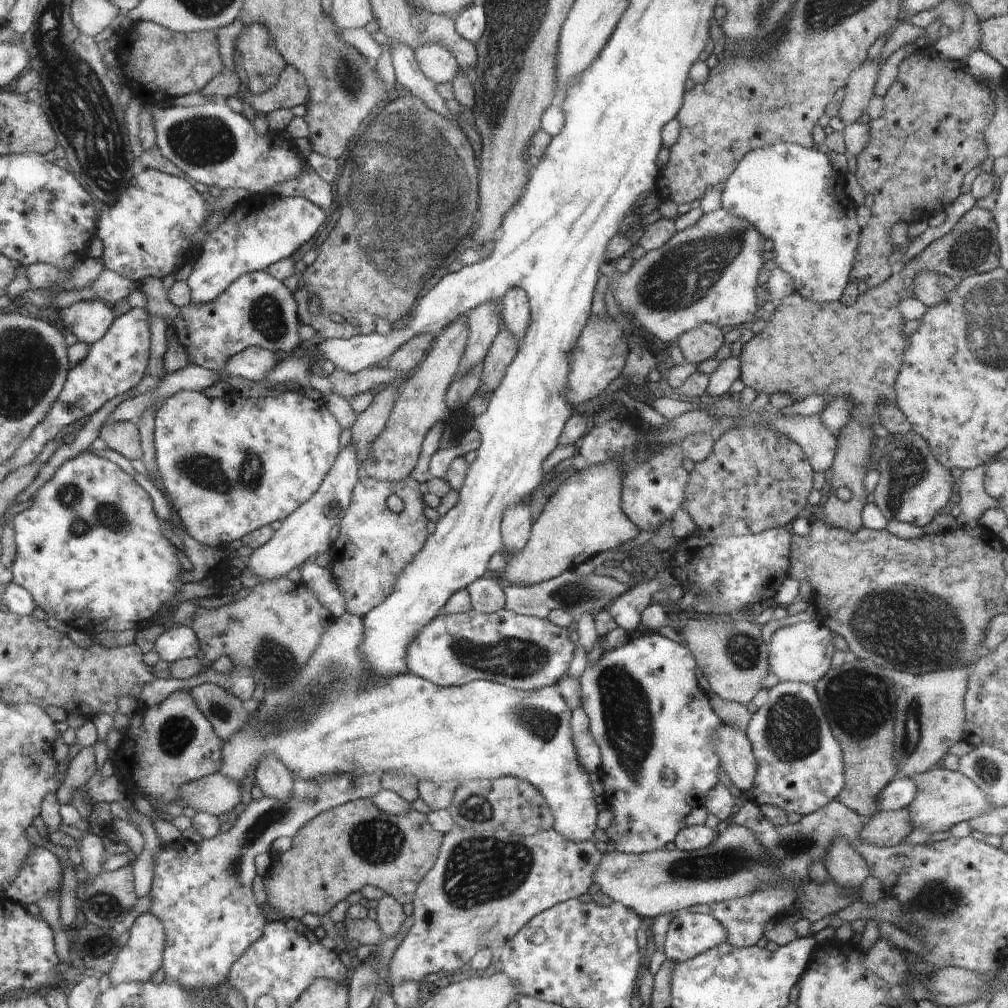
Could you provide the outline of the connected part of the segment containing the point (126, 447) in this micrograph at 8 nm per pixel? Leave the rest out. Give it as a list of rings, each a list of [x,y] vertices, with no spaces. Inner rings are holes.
[[[108,420],[101,430],[101,438],[110,449],[123,454],[130,461],[144,458],[140,426],[135,422]]]

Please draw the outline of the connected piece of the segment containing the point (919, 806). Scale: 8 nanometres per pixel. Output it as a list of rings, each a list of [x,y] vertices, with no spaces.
[[[936,766],[919,774],[915,779],[918,792],[912,803],[908,804],[912,830],[919,828],[931,834],[943,832],[950,830],[954,824],[982,816],[990,808],[996,807],[988,802],[986,792],[976,786],[971,777],[964,776],[960,771],[950,771],[945,767]]]

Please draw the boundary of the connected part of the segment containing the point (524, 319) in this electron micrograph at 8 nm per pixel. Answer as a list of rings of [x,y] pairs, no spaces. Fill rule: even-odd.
[[[510,288],[500,303],[503,328],[514,334],[516,344],[520,346],[531,320],[531,305],[528,302],[527,292],[524,292],[523,288]]]

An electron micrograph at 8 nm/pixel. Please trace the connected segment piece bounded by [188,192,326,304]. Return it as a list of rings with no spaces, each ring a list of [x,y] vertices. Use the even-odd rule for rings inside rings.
[[[272,192],[255,194],[240,204],[216,231],[210,233],[188,280],[192,288],[192,304],[216,302],[242,276],[249,272],[266,271],[272,264],[279,262],[280,258],[290,258],[304,242],[308,242],[318,232],[324,220],[324,210],[305,198],[278,196]]]

